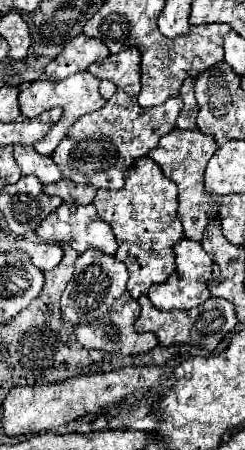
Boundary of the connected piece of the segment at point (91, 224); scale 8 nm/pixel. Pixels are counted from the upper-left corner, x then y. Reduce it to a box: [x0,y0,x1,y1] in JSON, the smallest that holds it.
[36,203,116,255]

